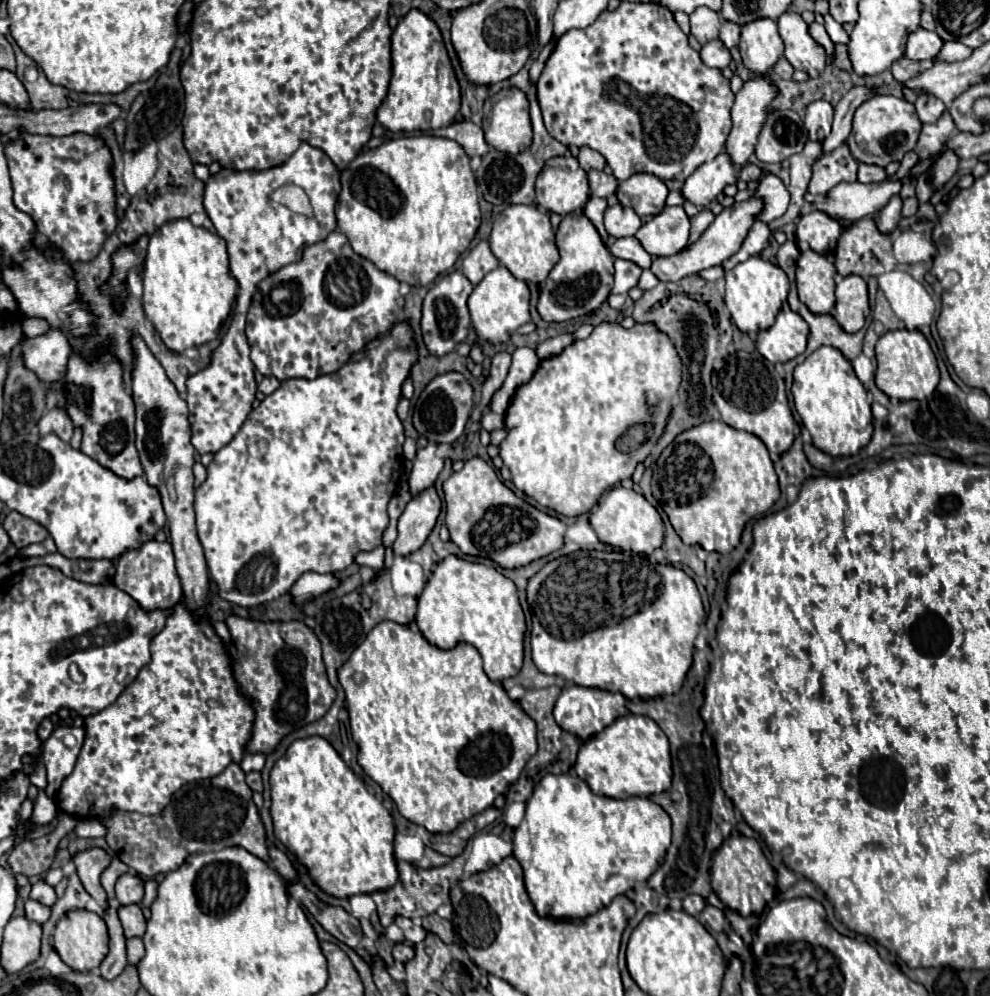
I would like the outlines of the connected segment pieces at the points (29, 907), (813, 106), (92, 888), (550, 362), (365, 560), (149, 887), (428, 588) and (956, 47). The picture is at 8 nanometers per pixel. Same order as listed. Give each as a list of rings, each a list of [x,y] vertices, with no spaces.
[[[35,900],[25,902],[25,918],[33,920],[37,924],[45,924],[49,920],[49,914],[51,914],[51,910],[47,906],[43,906],[43,904],[35,902]]]
[[[817,100],[807,106],[805,128],[809,132],[809,140],[821,142],[823,138],[827,138],[827,134],[831,132],[831,122],[833,122],[833,106],[829,102]]]
[[[93,848],[87,852],[79,852],[73,856],[73,862],[77,866],[77,874],[85,886],[85,890],[99,902],[99,906],[107,908],[107,894],[99,882],[101,872],[109,866],[109,854],[101,848]]]
[[[601,322],[601,324],[597,324],[593,328],[593,332],[591,332],[589,338],[585,338],[585,340],[573,340],[561,354],[541,360],[539,362],[539,368],[533,374],[533,378],[515,390],[515,394],[513,394],[513,398],[511,398],[507,410],[505,410],[505,422],[503,422],[503,426],[507,430],[507,436],[499,444],[499,456],[501,456],[503,464],[509,468],[513,484],[521,492],[525,492],[529,498],[537,500],[539,504],[543,504],[543,506],[547,506],[547,508],[563,514],[563,516],[579,516],[579,514],[585,514],[585,512],[591,510],[591,506],[597,502],[597,498],[607,488],[615,486],[617,482],[625,480],[625,478],[631,478],[635,466],[639,462],[643,462],[643,458],[645,458],[643,452],[641,454],[623,454],[623,452],[635,452],[635,450],[639,450],[649,440],[649,432],[653,430],[653,424],[647,424],[651,420],[649,410],[661,408],[661,402],[653,402],[653,406],[649,406],[647,392],[651,392],[651,390],[663,390],[663,394],[665,394],[663,408],[667,410],[669,400],[679,390],[679,384],[681,384],[681,358],[677,354],[677,348],[673,346],[671,338],[665,332],[661,332],[655,324],[651,324],[651,322],[641,324],[641,322],[637,322],[633,328],[627,330],[627,328],[623,328],[621,324],[615,324],[615,322]]]
[[[377,546],[369,552],[359,552],[355,556],[355,564],[357,566],[367,566],[367,568],[373,568],[373,570],[379,570],[383,566],[383,556],[385,556],[385,548],[383,546]]]
[[[147,880],[147,882],[145,882],[145,898],[143,898],[141,906],[149,908],[149,906],[153,904],[155,896],[157,896],[157,882],[155,882],[155,880]]]
[[[447,556],[437,564],[417,602],[415,622],[427,642],[441,650],[451,650],[461,642],[475,646],[483,658],[485,674],[493,682],[519,674],[523,666],[525,616],[515,584],[493,566]]]
[[[945,42],[935,60],[939,60],[939,62],[957,62],[957,60],[965,60],[969,56],[971,56],[971,48],[967,48],[965,44]]]

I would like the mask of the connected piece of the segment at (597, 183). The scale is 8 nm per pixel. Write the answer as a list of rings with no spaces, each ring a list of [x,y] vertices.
[[[591,170],[589,172],[589,188],[591,188],[593,196],[607,198],[607,196],[611,196],[617,190],[617,180],[613,176],[605,174],[605,172]]]

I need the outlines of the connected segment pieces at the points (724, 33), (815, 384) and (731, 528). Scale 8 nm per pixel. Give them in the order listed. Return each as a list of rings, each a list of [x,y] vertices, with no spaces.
[[[723,20],[719,40],[721,40],[721,42],[727,46],[727,48],[735,48],[735,46],[739,44],[739,32],[741,32],[741,26],[735,26],[733,22]]]
[[[821,346],[793,372],[791,394],[795,408],[809,430],[813,444],[829,456],[853,456],[865,448],[873,436],[871,404],[867,390],[857,380],[851,362],[831,346]]]
[[[721,420],[703,422],[695,430],[685,430],[659,456],[653,474],[653,498],[661,504],[675,532],[685,544],[699,544],[707,552],[729,554],[741,542],[741,534],[749,518],[767,512],[779,498],[777,474],[767,448],[755,434],[735,430]]]

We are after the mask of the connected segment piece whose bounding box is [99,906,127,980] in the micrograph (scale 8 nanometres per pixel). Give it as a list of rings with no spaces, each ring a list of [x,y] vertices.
[[[111,906],[105,914],[103,914],[105,922],[107,922],[107,928],[109,928],[109,954],[105,956],[105,960],[101,962],[99,966],[99,974],[105,978],[105,980],[113,980],[117,978],[123,968],[127,966],[127,956],[125,956],[125,936],[123,936],[123,928],[119,924],[119,918],[117,918],[117,910]]]

